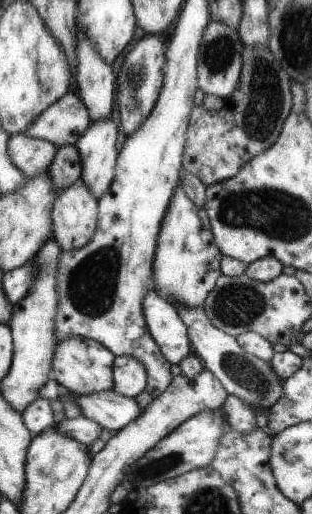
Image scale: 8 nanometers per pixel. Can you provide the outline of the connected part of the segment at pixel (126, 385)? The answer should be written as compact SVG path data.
M129 355L114 357L111 390L125 397L135 397L146 386L146 371L138 359Z

